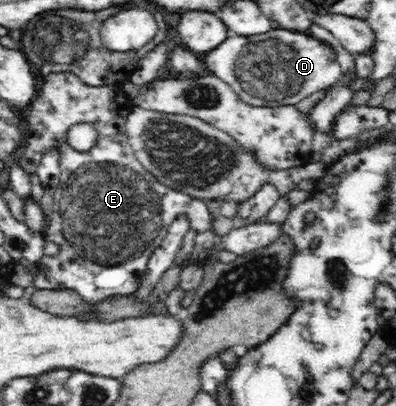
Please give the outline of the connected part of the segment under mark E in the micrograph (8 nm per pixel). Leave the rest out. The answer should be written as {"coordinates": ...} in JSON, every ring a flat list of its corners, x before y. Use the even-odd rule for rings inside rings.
{"coordinates":[[73,72,51,73,44,76,39,95,32,101,27,111,27,141,21,153,18,165,30,174,31,197,37,202,42,201,43,186,38,180,37,169,42,155,50,145,58,145,61,151,61,175,52,198,52,214,50,225,43,229,45,239,61,246,59,255,45,255,39,273,35,275,36,289,71,289,88,304,98,304,110,296,135,294,143,285,147,263,152,251,163,241,163,236,171,227,171,221,181,213,190,219,190,228,203,232,211,228,213,217,207,206,191,195,177,193,175,190,160,183,137,159,129,145,126,134,127,115,135,104,132,97,125,94,121,85,111,84,103,87,91,87,79,79],[75,125,93,127,96,131,95,143,89,151,77,151,69,144,67,135]]}

